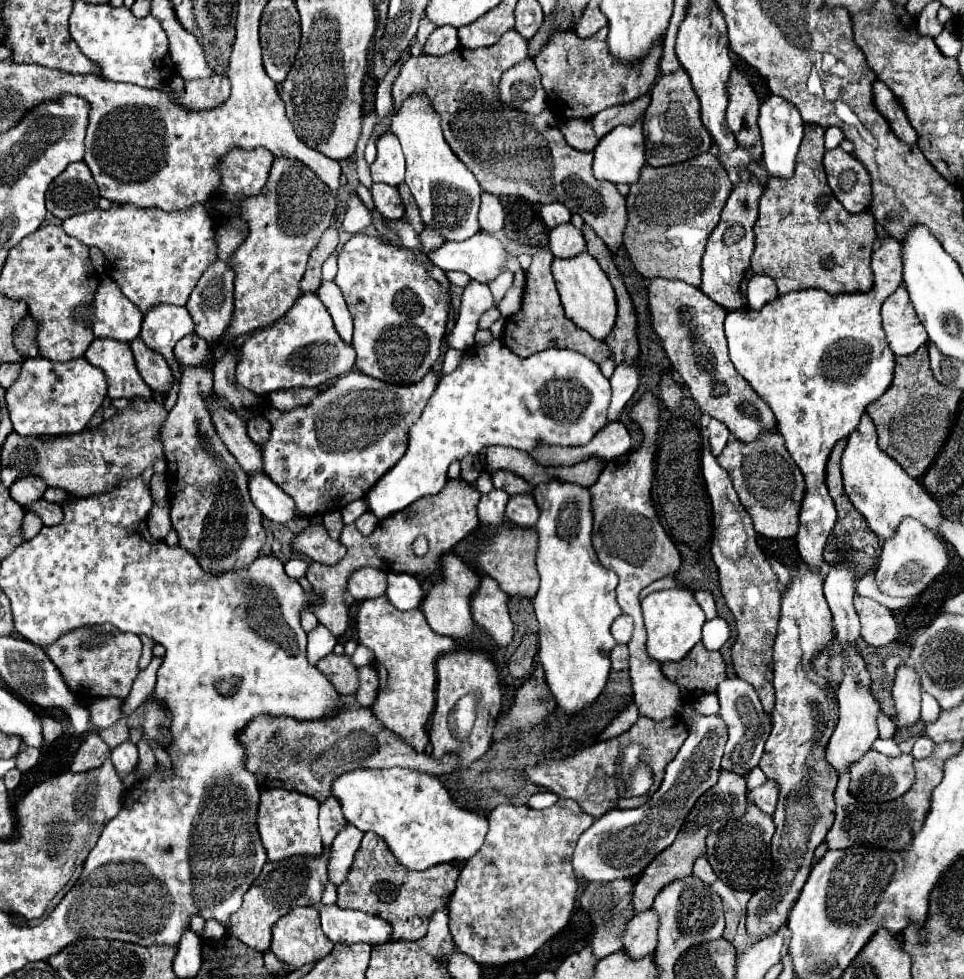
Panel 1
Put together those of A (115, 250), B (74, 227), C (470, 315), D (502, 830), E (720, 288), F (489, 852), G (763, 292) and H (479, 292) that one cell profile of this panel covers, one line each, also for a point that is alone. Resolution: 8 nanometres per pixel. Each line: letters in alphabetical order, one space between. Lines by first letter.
A B
C H
D F
E
G

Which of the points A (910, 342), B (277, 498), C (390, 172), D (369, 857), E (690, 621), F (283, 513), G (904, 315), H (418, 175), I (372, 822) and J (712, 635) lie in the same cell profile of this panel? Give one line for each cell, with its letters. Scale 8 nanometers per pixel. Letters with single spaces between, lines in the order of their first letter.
A G
B F
C
D
E
H
I
J

